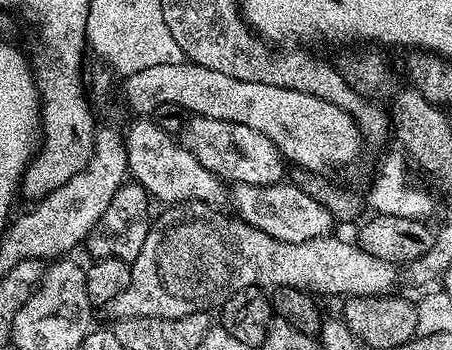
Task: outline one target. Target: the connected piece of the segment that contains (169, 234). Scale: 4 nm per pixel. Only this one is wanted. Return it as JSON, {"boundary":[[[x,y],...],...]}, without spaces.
{"boundary":[[[184,201],[181,203],[171,204],[162,214],[153,218],[148,235],[144,239],[144,247],[140,247],[140,255],[136,255],[136,259],[130,265],[130,282],[128,287],[124,287],[124,291],[120,291],[120,295],[116,295],[116,299],[108,302],[111,318],[121,319],[123,317],[163,317],[164,319],[176,319],[184,315],[192,315],[193,313],[204,313],[207,311],[217,310],[223,306],[225,302],[236,292],[242,292],[245,289],[257,287],[281,287],[284,289],[301,289],[309,291],[311,294],[327,293],[330,297],[339,297],[345,299],[347,297],[377,297],[386,295],[391,292],[390,289],[397,281],[400,281],[399,266],[383,259],[376,259],[364,251],[361,246],[353,240],[341,241],[337,235],[325,235],[311,237],[309,240],[300,240],[298,242],[277,241],[275,237],[270,237],[263,229],[257,229],[254,225],[247,225],[241,216],[229,217],[226,213],[221,213],[218,207],[204,201]]]}

